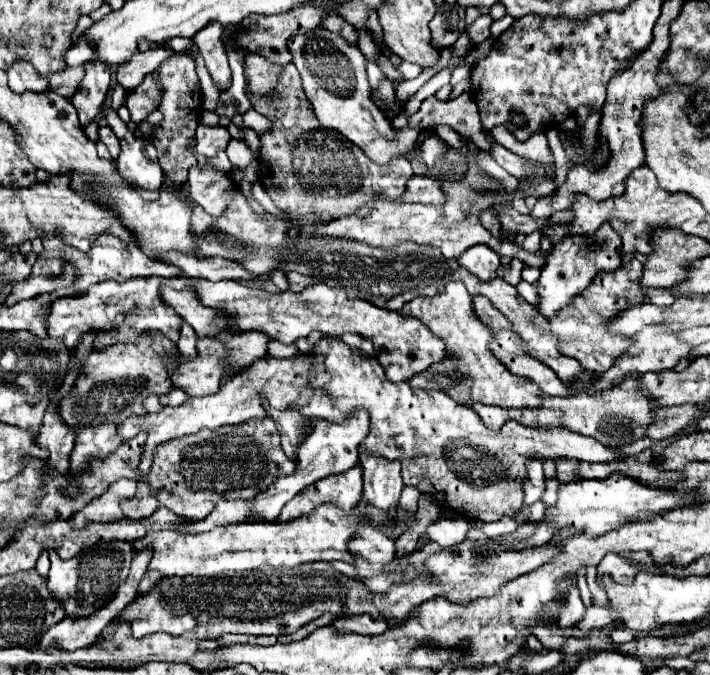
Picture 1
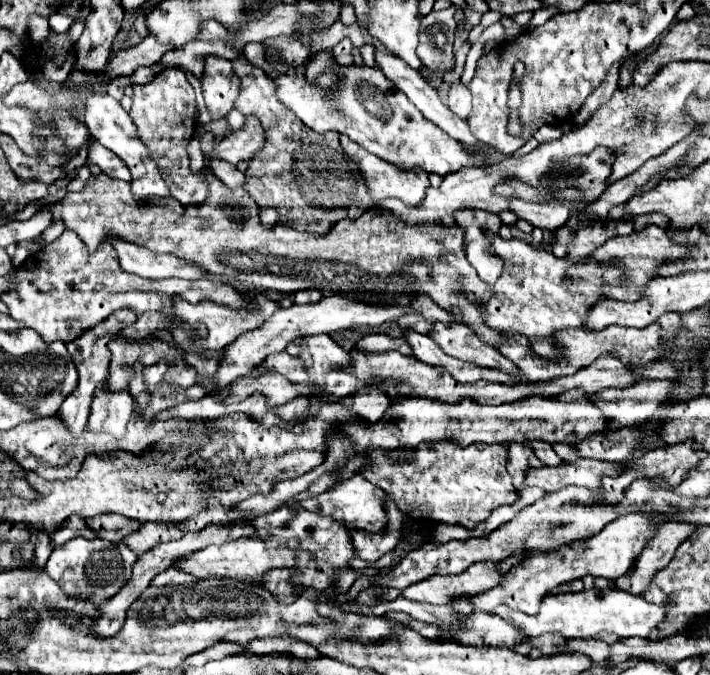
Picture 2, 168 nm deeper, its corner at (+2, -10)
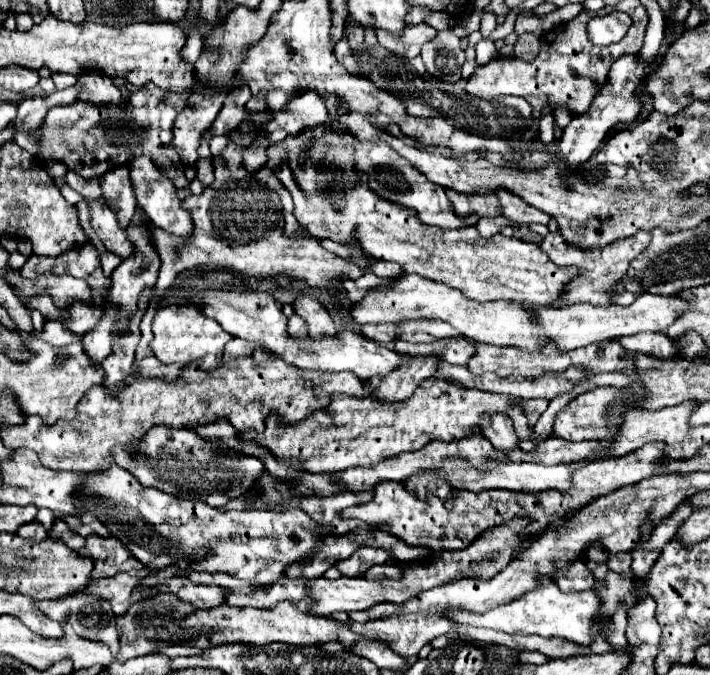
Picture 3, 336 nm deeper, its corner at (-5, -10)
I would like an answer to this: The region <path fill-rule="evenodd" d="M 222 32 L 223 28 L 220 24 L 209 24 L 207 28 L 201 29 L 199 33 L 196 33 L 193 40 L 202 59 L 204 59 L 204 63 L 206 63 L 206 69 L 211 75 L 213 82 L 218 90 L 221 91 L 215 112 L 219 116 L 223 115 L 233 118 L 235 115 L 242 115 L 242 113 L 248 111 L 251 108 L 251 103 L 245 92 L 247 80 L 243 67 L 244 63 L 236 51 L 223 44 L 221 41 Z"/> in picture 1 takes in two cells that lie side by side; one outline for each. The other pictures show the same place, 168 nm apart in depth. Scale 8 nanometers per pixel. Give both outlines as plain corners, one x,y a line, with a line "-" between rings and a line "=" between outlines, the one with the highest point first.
209,24
196,33
193,40
198,52
219,91
225,91
232,83
231,68
227,56
227,47
221,41
223,28
220,24
=
227,47
227,56
231,68
232,83
228,89
220,93
215,112
219,116
233,118
235,115
242,115
248,111
251,108
251,103
245,92
247,80
242,59
236,51
229,47

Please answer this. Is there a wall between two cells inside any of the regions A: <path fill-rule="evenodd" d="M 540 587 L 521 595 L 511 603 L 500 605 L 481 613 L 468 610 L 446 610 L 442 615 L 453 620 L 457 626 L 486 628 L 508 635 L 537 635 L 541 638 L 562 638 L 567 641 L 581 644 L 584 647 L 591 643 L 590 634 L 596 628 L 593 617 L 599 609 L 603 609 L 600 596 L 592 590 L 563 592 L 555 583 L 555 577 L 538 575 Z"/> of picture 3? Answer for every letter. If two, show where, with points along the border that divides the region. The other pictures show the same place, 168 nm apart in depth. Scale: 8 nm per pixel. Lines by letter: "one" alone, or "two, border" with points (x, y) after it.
A: one

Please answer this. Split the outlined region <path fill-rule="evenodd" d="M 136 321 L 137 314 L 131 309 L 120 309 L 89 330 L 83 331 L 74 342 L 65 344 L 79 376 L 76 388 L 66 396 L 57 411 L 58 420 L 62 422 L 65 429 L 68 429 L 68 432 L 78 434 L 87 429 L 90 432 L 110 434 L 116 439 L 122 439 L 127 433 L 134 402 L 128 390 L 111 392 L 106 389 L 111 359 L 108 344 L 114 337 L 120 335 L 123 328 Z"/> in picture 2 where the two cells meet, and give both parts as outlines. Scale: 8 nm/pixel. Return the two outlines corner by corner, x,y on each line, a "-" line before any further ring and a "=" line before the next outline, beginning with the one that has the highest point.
120,309
89,330
83,331
78,338
74,339
74,342
65,344
79,376
76,388
66,396
66,399
59,407
59,411
57,411
58,420
62,422
65,429
68,429
68,432
78,434
86,430
87,419
89,419
92,400
97,388
99,384
109,378
109,363
111,359
109,341
120,335
123,328
136,321
137,314
133,313
131,309
=
107,380
99,384
91,404
87,430
110,434
122,439
132,419
133,399
128,390
111,392
106,389

